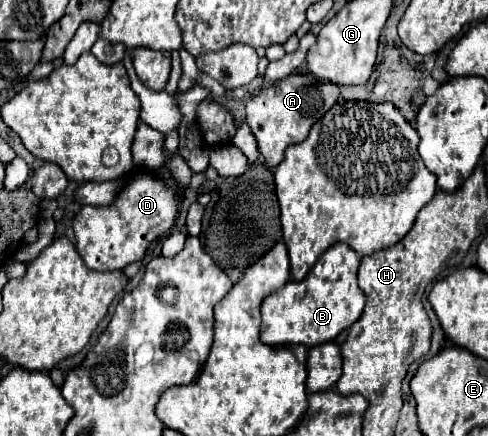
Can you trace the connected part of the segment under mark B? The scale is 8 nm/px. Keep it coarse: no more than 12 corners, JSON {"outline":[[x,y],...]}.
{"outline":[[330,246],[262,302],[264,344],[334,340],[362,314],[360,256]]}

